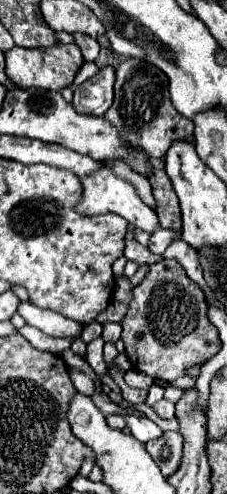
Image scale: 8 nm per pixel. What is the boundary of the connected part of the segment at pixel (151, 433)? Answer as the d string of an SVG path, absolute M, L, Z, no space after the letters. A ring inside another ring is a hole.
M129 413L129 415L125 415L125 423L127 423L131 435L133 435L137 441L141 441L141 443L147 443L149 439L157 439L157 437L163 433L163 431L161 431L151 419L147 419L145 415L133 415L133 413Z

